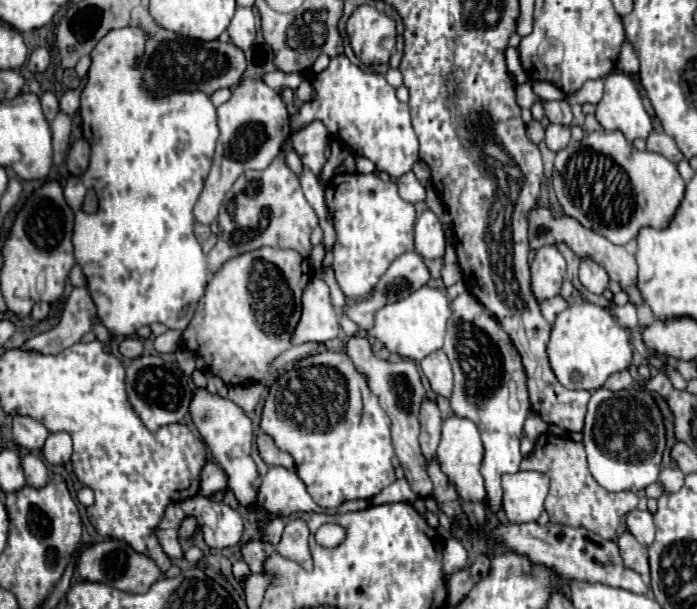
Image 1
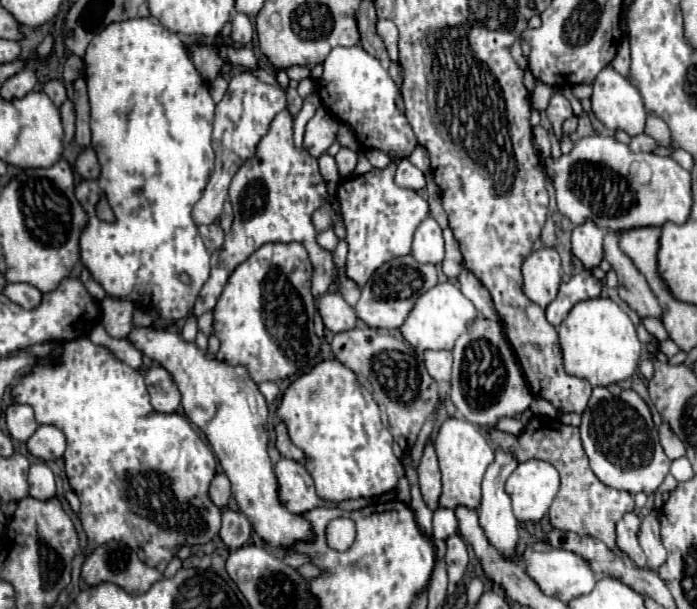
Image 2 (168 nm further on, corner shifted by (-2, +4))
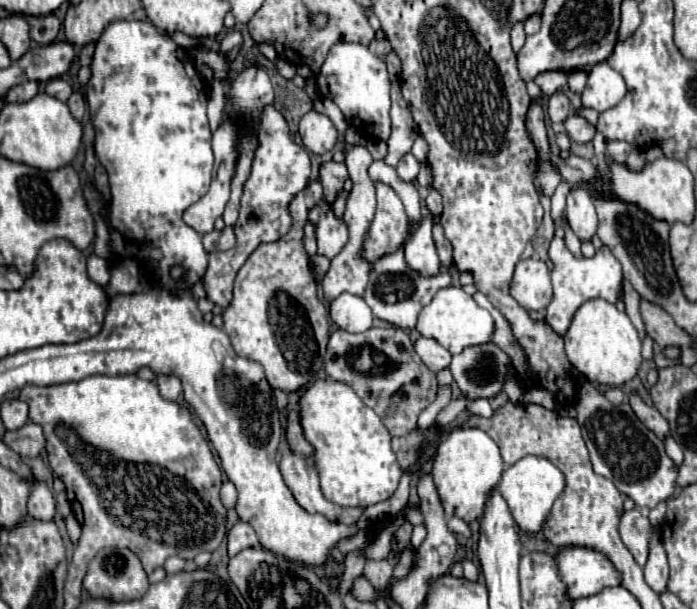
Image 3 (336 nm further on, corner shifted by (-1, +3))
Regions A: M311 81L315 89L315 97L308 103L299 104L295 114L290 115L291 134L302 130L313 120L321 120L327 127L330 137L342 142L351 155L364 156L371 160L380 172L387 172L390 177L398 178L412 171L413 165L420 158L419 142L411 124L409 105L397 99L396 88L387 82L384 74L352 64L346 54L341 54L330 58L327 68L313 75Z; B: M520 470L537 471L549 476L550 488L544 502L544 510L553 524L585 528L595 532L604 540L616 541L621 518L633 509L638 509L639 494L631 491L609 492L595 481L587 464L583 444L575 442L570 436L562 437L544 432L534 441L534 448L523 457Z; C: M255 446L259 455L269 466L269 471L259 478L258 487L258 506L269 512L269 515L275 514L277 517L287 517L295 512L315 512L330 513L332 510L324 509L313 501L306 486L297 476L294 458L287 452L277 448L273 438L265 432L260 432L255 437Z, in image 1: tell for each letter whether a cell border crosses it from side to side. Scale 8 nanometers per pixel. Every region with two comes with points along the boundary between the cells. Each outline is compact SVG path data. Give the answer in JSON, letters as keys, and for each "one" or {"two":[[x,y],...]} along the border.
{"A":"one","B":"one","C":{"two":[[269,467],[271,465],[282,465],[289,470],[295,471]]}}

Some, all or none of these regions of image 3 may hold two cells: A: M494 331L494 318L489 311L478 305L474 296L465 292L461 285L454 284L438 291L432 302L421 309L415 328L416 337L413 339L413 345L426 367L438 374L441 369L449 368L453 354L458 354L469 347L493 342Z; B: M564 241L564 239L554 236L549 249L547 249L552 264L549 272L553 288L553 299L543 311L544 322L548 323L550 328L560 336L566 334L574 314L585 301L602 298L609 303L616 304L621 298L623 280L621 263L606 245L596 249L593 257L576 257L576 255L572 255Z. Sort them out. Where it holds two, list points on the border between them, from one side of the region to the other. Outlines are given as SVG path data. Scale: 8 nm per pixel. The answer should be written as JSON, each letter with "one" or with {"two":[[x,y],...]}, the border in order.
{"A":{"two":[[416,335],[435,338],[452,354]]},"B":"one"}

